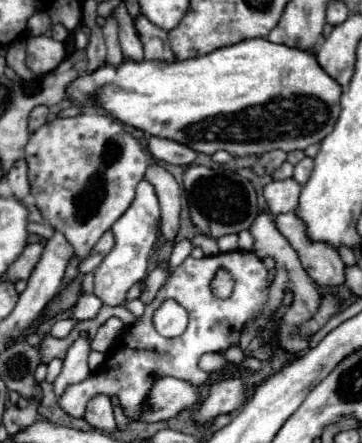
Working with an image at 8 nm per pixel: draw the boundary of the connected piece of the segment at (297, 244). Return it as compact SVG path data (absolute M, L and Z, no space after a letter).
M295 213L275 215L275 225L279 227L281 235L287 235L287 241L303 263L303 269L317 285L343 285L345 263L341 261L339 253L327 243L311 241L305 233L305 223Z

